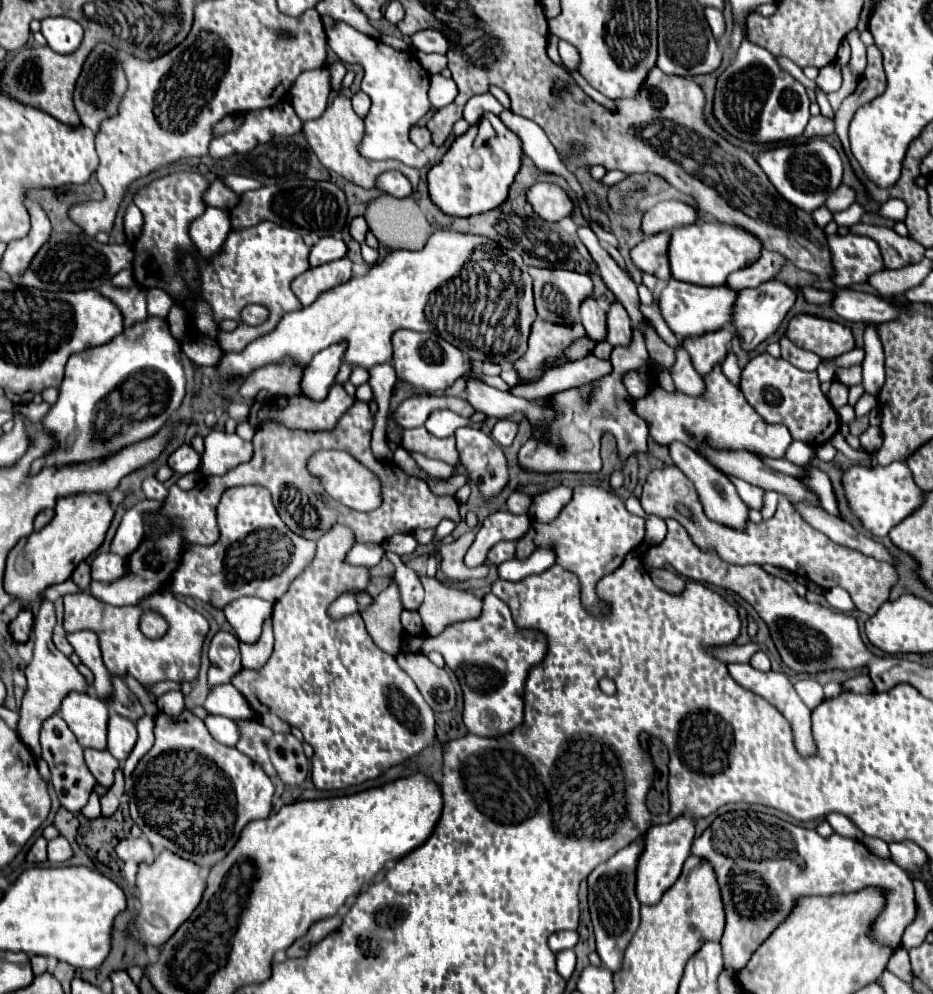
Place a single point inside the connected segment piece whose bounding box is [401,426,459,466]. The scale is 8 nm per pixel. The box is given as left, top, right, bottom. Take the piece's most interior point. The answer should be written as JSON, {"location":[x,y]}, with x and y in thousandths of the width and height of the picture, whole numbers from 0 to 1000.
{"location":[447,443]}

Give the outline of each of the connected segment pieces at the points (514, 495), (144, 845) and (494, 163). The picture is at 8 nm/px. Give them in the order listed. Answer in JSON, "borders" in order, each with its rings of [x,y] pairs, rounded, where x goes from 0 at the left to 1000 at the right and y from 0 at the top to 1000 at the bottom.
{"borders":[[[[548,495],[548,499],[543,501],[543,513],[550,517],[565,517],[569,505],[571,505],[569,499],[558,495]]],[[[134,843],[132,847],[125,849],[123,853],[125,861],[136,867],[136,865],[145,865],[147,869],[155,867],[155,869],[162,869],[166,865],[166,859],[164,859],[164,853],[160,849],[158,843]]],[[[521,114],[533,137],[522,147],[507,147],[513,127],[505,127],[496,137],[490,137],[483,149],[477,153],[471,165],[466,165],[460,173],[460,195],[462,201],[477,213],[486,217],[507,217],[516,213],[524,213],[537,203],[541,203],[546,187],[551,182],[554,171],[558,169],[558,141],[552,133],[548,133],[535,117]]]]}

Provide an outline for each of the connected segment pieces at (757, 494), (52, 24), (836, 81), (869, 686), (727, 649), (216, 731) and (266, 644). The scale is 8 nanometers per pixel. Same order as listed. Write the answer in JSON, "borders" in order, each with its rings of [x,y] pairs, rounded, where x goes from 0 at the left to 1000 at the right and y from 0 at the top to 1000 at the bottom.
{"borders":[[[[786,481],[786,487],[790,489],[790,497],[794,497],[794,503],[796,503],[798,507],[803,507],[805,511],[816,513],[820,493],[814,490],[806,490],[803,486],[792,483],[792,481]]],[[[53,16],[44,20],[44,34],[50,40],[50,46],[63,54],[76,54],[85,48],[89,38],[89,28],[76,18]]],[[[889,64],[889,66],[880,68],[878,78],[876,78],[876,87],[884,95],[899,91],[899,87],[901,87],[901,66],[899,64]]],[[[927,678],[914,680],[914,682],[910,682],[908,686],[904,686],[901,690],[904,690],[904,694],[912,694],[912,696],[921,696],[921,698],[931,698],[931,696],[936,696],[936,686],[934,686],[934,682],[927,680]]],[[[798,648],[798,650],[775,650],[775,654],[768,652],[768,662],[775,666],[803,666],[805,660],[814,654],[811,648]]],[[[222,720],[220,724],[220,730],[224,734],[224,738],[241,748],[241,751],[252,751],[254,744],[256,744],[256,734],[254,734],[254,728],[241,720]]],[[[286,622],[280,642],[273,648],[258,648],[260,670],[267,674],[269,672],[275,674],[288,664],[290,656],[293,656],[293,634],[290,634],[290,622]]]]}

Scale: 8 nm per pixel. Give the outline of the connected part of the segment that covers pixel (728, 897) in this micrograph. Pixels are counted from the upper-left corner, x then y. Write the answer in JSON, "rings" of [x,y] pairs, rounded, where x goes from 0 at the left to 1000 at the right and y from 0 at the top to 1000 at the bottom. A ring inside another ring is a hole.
{"rings":[[[788,815],[779,817],[775,821],[768,821],[764,829],[753,835],[753,839],[743,847],[741,851],[747,861],[758,863],[771,885],[775,909],[777,909],[777,920],[779,920],[779,930],[777,930],[777,940],[773,944],[775,950],[775,960],[777,960],[777,970],[783,976],[794,976],[807,958],[814,954],[814,950],[846,922],[848,913],[852,911],[854,901],[891,901],[891,899],[910,899],[919,897],[929,891],[942,891],[949,893],[951,899],[951,915],[942,920],[942,924],[936,930],[936,944],[942,948],[951,950],[953,954],[964,954],[966,952],[966,942],[972,930],[979,928],[981,924],[981,901],[979,901],[979,887],[970,879],[968,873],[964,873],[955,865],[940,863],[934,859],[923,847],[891,839],[889,843],[878,841],[874,835],[852,831],[848,827],[835,825],[826,819],[818,817],[801,817],[801,815]]]}

